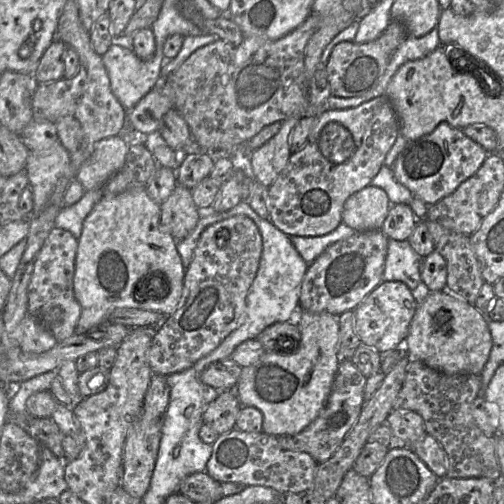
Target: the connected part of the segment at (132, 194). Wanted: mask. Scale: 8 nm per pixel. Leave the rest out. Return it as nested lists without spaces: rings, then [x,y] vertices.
[[[134,188],[118,195],[103,195],[83,222],[78,238],[73,290],[81,306],[75,333],[84,333],[107,322],[118,308],[151,310],[170,316],[180,301],[185,267],[177,251],[177,240],[161,224],[161,210],[146,188]]]

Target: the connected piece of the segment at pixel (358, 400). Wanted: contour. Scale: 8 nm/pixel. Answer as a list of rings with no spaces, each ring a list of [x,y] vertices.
[[[342,360],[332,390],[319,415],[300,433],[277,437],[282,449],[308,453],[318,464],[327,461],[339,448],[356,423],[365,403],[364,390],[367,378],[350,361]]]

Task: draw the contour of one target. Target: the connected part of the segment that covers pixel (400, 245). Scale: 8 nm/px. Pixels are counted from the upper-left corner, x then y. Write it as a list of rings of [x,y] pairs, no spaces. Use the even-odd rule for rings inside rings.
[[[389,238],[382,280],[401,281],[414,291],[423,283],[422,261],[423,258],[413,250],[408,240],[398,241]]]

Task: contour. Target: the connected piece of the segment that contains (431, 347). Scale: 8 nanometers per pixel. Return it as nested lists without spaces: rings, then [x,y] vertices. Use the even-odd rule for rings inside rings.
[[[430,291],[417,307],[405,339],[405,353],[447,375],[480,375],[492,348],[488,319],[474,305],[450,292]]]

